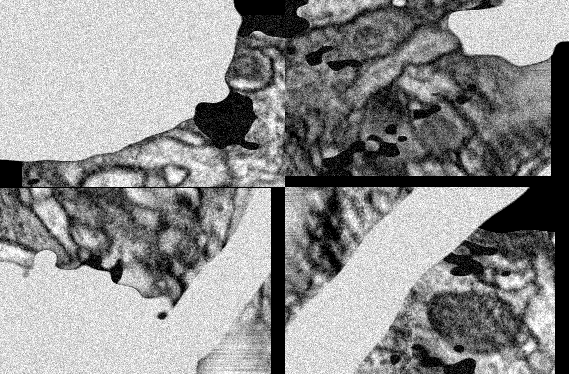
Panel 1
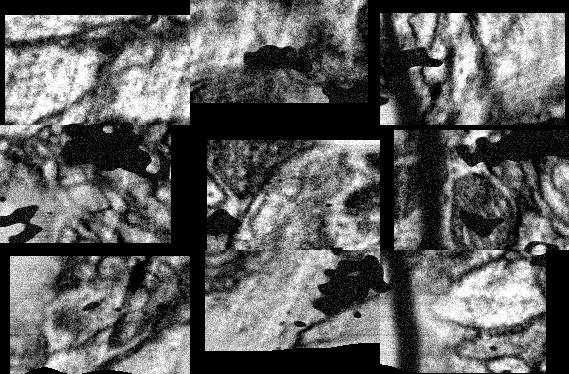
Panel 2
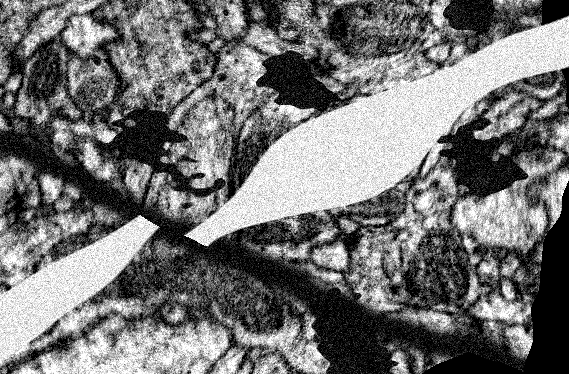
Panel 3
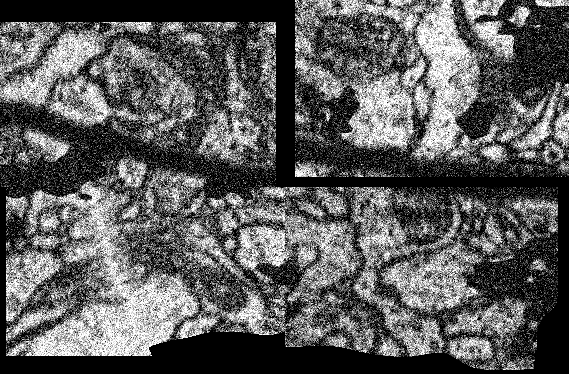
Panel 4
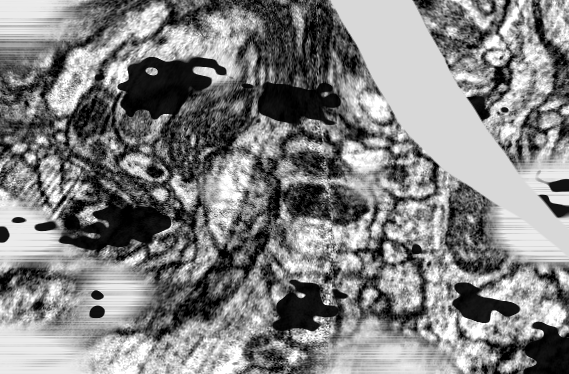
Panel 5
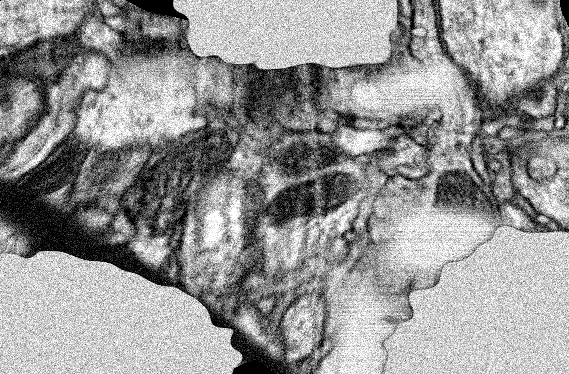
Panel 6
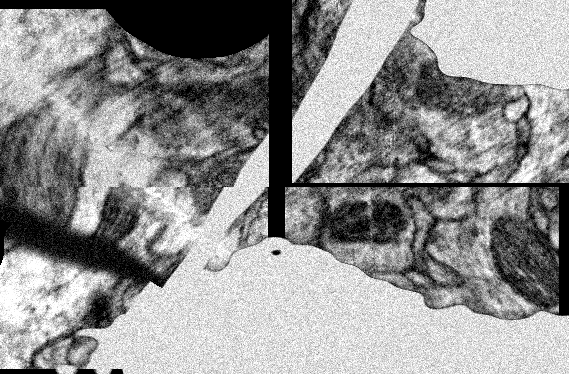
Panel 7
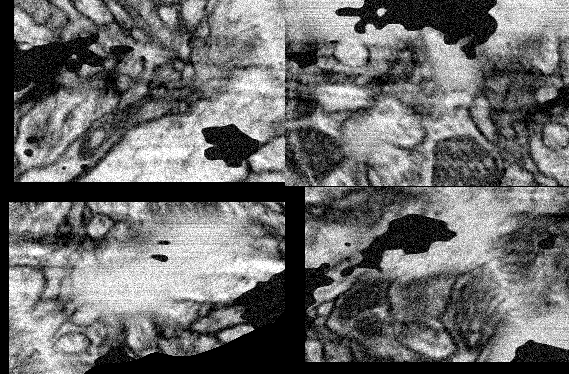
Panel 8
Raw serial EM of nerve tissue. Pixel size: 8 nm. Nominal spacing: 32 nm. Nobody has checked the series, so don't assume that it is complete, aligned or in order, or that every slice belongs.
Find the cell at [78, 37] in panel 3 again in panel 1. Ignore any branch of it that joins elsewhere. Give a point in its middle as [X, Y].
[427, 84]

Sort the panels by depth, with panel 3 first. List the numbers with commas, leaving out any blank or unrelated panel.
3, 1, 4, 7, 5, 6, 8, 2

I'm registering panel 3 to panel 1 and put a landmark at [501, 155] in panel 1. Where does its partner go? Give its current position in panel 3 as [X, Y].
[152, 103]

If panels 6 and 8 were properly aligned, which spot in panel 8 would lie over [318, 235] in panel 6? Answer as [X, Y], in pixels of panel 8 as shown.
[31, 223]

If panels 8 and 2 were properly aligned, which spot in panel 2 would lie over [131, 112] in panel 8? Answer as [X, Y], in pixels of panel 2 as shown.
[163, 312]

